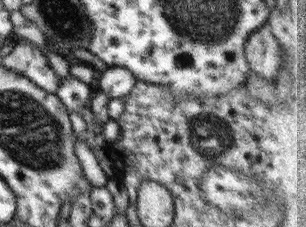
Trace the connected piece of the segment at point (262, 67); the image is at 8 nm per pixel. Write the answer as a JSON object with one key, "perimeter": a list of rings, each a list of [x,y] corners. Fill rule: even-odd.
{"perimeter":[[[269,22],[256,28],[248,36],[244,55],[249,69],[264,75],[267,80],[272,82],[279,77],[283,65],[282,49],[276,36],[271,32]]]}

